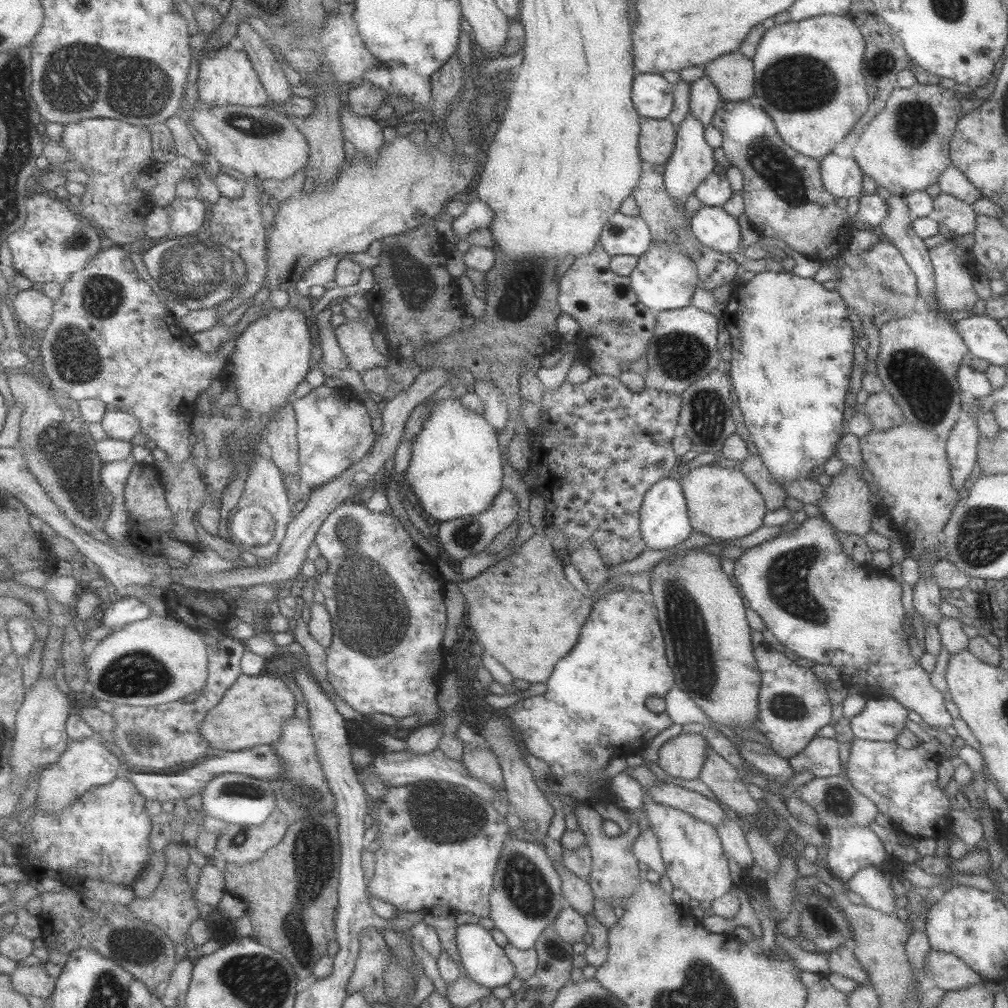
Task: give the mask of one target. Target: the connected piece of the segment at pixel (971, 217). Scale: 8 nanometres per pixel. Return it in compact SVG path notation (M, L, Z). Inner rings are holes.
M944 193L933 200L933 204L934 211L939 213L939 222L945 224L954 236L975 231L977 214L972 205Z

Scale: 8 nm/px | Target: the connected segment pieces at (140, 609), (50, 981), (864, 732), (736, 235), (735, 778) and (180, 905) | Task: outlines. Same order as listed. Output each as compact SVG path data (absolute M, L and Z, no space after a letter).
M131 595L126 600L124 598L118 598L118 600L122 600L122 602L116 602L116 604L112 604L110 610L101 612L96 621L98 624L119 629L154 616L152 606L144 604L136 596Z
M46 965L18 966L13 975L16 988L26 996L52 998L59 978L49 973Z
M871 696L862 712L851 718L851 729L860 740L893 742L908 727L908 711L893 698Z
M702 206L690 220L691 234L704 246L730 253L742 249L742 235L736 218L720 207Z
M710 747L699 779L721 802L743 817L758 812L758 800L748 793L749 787L742 782L742 775L741 770L726 762Z
M172 841L165 847L164 852L167 862L166 874L163 875L157 891L151 898L136 897L129 904L129 907L146 922L163 928L177 943L186 942L188 934L192 930L192 924L203 916L187 874L189 866L193 862L185 842Z

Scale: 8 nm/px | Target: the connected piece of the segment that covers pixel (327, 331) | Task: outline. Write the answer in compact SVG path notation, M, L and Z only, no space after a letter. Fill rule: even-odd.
M330 306L318 314L318 328L322 339L324 361L332 368L350 370L353 368L350 357L346 354L342 343L337 335L337 327L333 324L334 312Z

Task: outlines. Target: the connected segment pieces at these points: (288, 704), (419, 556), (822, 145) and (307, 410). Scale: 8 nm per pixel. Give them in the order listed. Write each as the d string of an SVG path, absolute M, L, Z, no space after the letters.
M269 673L260 677L243 675L226 693L224 700L208 713L201 733L215 754L271 746L276 740L282 740L285 722L296 716L298 705L294 692L282 678Z
M358 499L341 504L328 517L328 520L326 520L318 533L317 545L322 555L328 560L328 571L323 574L320 588L327 595L328 599L325 606L332 614L335 625L334 644L327 648L329 679L335 691L362 715L381 712L402 719L406 718L406 716L420 714L420 720L416 727L421 727L443 718L444 714L438 705L438 694L440 694L445 675L448 673L446 665L448 651L444 647L444 638L446 638L446 630L449 627L449 606L446 593L446 586L449 582L440 573L436 560L418 546L416 540L412 538L412 534L406 530L406 526L395 515L374 512L367 504Z
M837 14L787 21L765 29L752 58L756 98L753 103L770 115L786 145L803 156L821 160L853 131L860 117L868 110L870 100L861 67L865 46L866 41L853 20Z
M322 385L315 388L308 396L298 397L293 401L298 413L299 443L301 444L301 477L308 489L324 486L349 471L355 464L364 460L380 439L374 430L372 416L358 392L352 386L333 387Z

